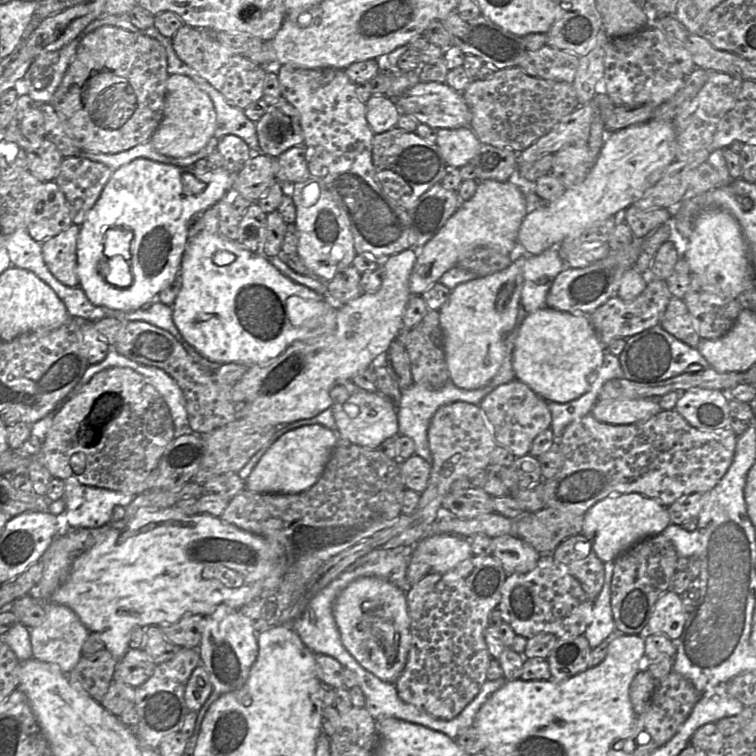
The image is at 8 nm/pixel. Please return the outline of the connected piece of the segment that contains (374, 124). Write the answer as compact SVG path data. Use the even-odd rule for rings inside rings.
M372 94L365 105L366 120L374 134L380 134L396 127L400 111L395 100L385 95Z

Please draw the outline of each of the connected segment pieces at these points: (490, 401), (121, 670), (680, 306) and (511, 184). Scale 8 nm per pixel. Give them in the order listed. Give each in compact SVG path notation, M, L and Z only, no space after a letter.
M517 379L496 387L482 399L479 407L493 431L496 444L508 449L516 458L529 454L534 438L551 426L547 401Z
M143 648L129 649L117 662L113 680L134 688L140 687L152 676L156 665Z
M671 298L659 325L678 340L692 348L697 348L701 337L682 299Z
M515 177L506 182L496 180L478 180L475 194L467 201L461 202L456 212L447 220L444 226L425 245L419 248L418 256L409 279L409 292L411 296L421 295L449 269L470 255L476 248L488 247L504 255L509 255L514 262L517 257L524 254L518 253L517 236L522 220L527 215L526 202L523 194L515 184Z

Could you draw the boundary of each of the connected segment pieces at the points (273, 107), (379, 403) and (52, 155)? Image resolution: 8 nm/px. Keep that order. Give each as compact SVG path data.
M283 96L270 103L264 115L255 122L260 150L277 158L297 145L304 145L299 113Z
M352 380L336 381L330 396L339 437L370 449L377 449L387 438L399 434L396 408L380 393L371 393L356 386Z
M46 138L39 148L26 153L26 158L28 170L43 183L55 181L64 159L56 146Z

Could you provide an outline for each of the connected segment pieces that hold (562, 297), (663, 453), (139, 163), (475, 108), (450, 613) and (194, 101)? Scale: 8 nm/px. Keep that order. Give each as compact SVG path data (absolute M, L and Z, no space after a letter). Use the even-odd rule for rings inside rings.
M634 237L630 245L622 250L612 250L604 259L585 268L567 268L560 272L553 280L546 297L549 308L562 312L584 312L591 314L596 308L610 298L616 296L623 274L634 267L642 250L643 238Z
M662 410L645 421L624 425L603 423L595 419L591 414L588 414L570 423L563 431L562 436L556 439L556 441L559 441L563 454L563 466L553 478L540 481L543 484L544 506L545 508L555 508L575 515L584 515L595 503L608 496L638 493L654 499L664 507L668 507L680 497L693 493L707 493L714 488L733 461L737 438L738 436L729 427L714 431L702 431L692 427L676 410Z
M136 158L113 171L99 199L79 226L77 275L79 287L88 299L94 305L116 311L137 310L155 300L159 292L180 273L181 259L188 241L188 221L219 202L233 188L235 175L225 167L195 169L193 166L180 167L146 158ZM183 172L189 172L204 182L206 189L197 195L187 194ZM109 228L125 228L133 234L128 262L132 283L127 288L106 282L101 272L104 237Z
M519 67L495 70L486 80L473 79L462 95L472 115L470 128L480 143L514 152L528 148L580 106L572 83L532 77Z
M472 556L446 573L429 572L409 589L406 598L411 645L405 668L394 683L401 700L435 718L450 720L476 697L487 680L492 659L484 639L484 631L489 626L490 613L500 603L506 578L501 562L494 556Z
M181 74L169 75L162 120L150 138L157 152L181 158L201 150L214 135L216 112L210 97L191 78Z

